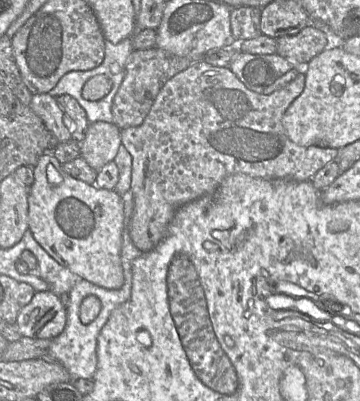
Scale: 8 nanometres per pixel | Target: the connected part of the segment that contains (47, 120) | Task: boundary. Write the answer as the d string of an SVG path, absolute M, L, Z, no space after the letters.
M49 93L33 94L29 107L43 121L58 143L72 140L71 132L64 122L64 112L55 97Z

